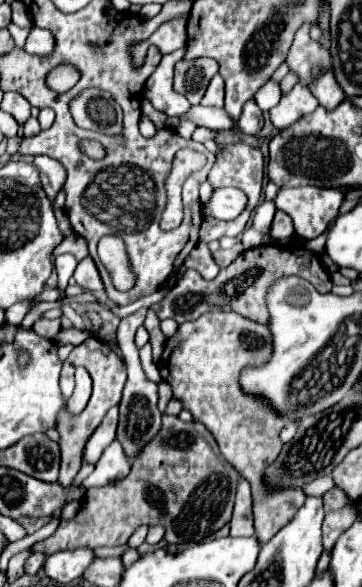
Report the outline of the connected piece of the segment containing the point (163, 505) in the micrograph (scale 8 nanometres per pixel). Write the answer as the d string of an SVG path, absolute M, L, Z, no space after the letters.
M162 416L162 430L144 448L130 474L104 488L86 492L84 506L72 520L61 520L54 534L37 542L30 552L49 556L80 546L122 546L140 526L164 526L168 544L200 542L230 522L240 472L216 450L214 436L198 422Z

